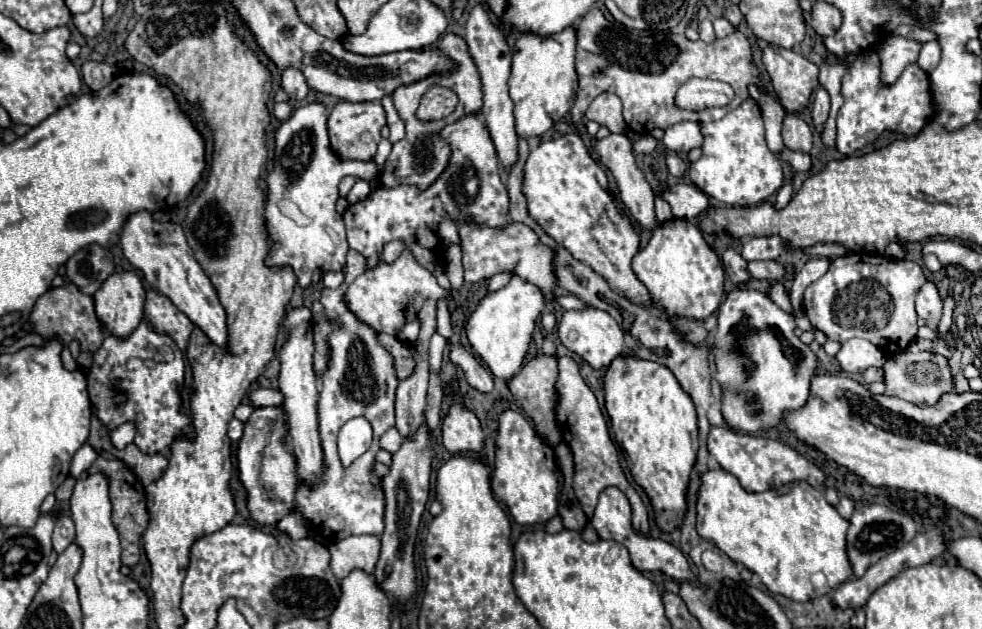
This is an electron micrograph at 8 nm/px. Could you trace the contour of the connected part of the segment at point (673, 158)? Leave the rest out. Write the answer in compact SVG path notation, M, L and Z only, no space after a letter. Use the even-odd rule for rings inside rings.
M669 155L667 157L667 169L669 169L669 173L673 177L681 177L687 171L687 163L681 157L677 157L677 155Z

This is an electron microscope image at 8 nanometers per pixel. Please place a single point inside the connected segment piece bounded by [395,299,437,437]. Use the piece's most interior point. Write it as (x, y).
(410, 401)

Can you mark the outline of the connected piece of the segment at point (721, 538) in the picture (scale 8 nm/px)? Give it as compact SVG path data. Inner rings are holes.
M721 467L707 469L699 479L701 487L697 491L697 533L703 539L715 543L717 549L723 551L733 563L741 563L749 571L757 573L771 593L785 595L793 601L809 601L833 591L833 587L853 577L849 559L845 555L845 535L849 523L835 511L835 507L825 501L823 493L809 483L791 483L785 485L785 491L767 489L761 493L749 493L729 471ZM817 573L821 573L825 581L813 587L811 577Z

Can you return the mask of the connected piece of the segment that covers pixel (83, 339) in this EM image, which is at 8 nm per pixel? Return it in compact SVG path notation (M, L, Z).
M65 283L63 287L49 289L45 295L41 295L33 307L31 321L35 323L35 331L45 339L53 335L63 337L63 343L71 343L73 339L77 339L81 343L81 351L97 351L97 347L101 347L105 339L105 327L95 315L93 297L81 293L73 283Z

